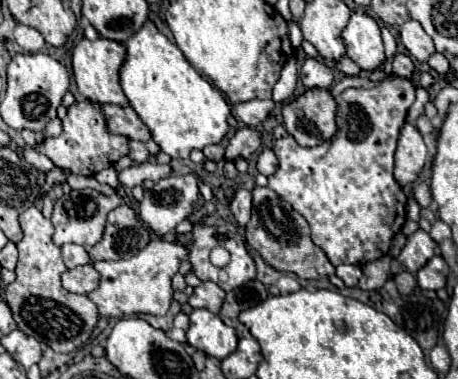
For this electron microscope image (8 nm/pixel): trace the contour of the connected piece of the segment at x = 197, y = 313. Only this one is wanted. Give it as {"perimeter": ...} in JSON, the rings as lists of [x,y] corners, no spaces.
{"perimeter":[[[195,308],[189,320],[191,326],[187,330],[187,340],[191,346],[205,352],[207,356],[223,360],[237,348],[235,330],[225,326],[217,314],[203,308]]]}

